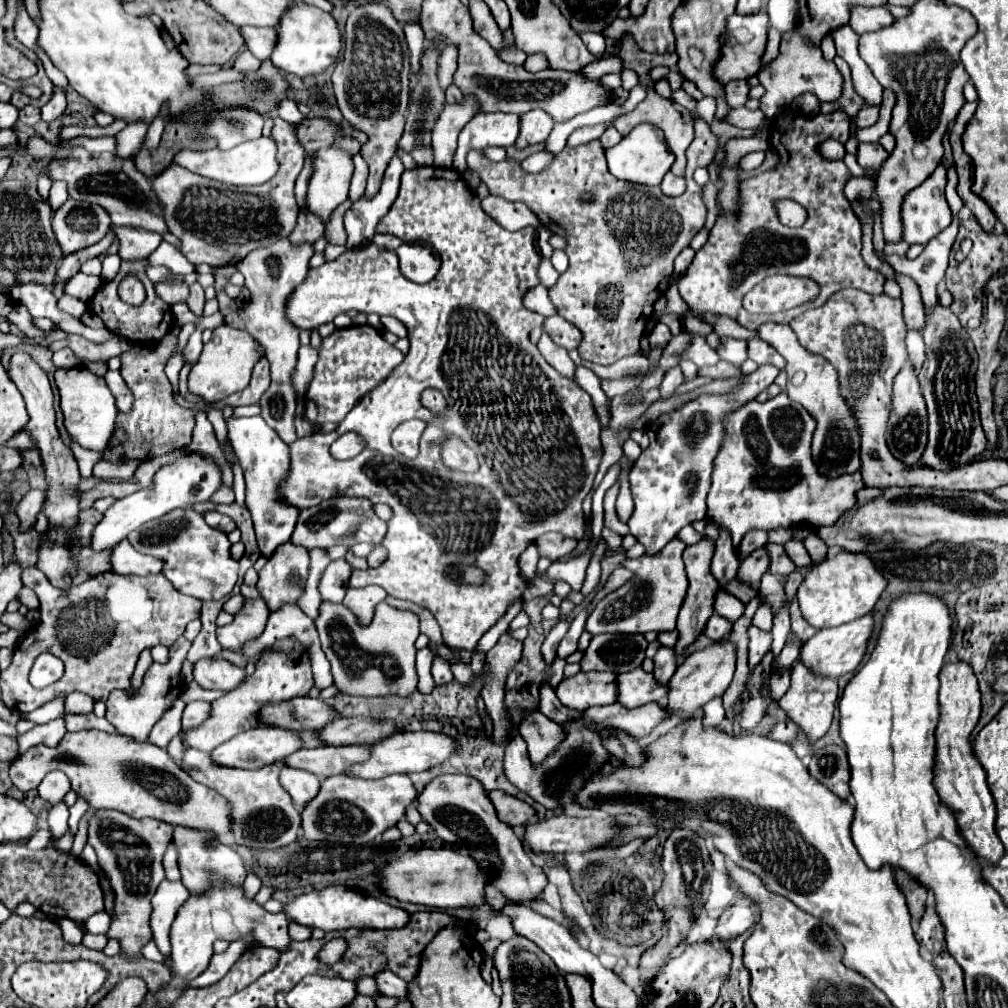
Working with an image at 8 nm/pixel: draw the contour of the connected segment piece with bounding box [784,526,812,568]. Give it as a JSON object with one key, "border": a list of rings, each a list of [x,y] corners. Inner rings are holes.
{"border":[[[798,526],[798,528],[794,530],[792,540],[788,540],[788,542],[784,544],[786,554],[790,556],[790,560],[792,560],[798,568],[802,568],[802,566],[806,566],[806,564],[812,562],[812,560],[810,560],[810,554],[806,552],[806,548],[804,548],[804,544],[802,544],[802,538],[808,536],[808,534],[810,534],[810,528],[808,528],[808,526]]]}

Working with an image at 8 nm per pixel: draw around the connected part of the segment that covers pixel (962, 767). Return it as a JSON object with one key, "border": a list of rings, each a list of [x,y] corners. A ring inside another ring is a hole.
{"border":[[[952,662],[946,664],[940,674],[940,722],[936,728],[936,780],[934,786],[940,794],[940,798],[952,808],[956,810],[956,820],[960,826],[960,832],[966,840],[966,844],[978,854],[978,858],[986,864],[996,864],[1002,856],[1004,856],[1004,846],[996,836],[994,830],[994,818],[996,818],[996,808],[994,808],[994,798],[986,786],[986,772],[982,770],[982,766],[978,764],[974,752],[972,752],[972,744],[970,744],[970,732],[974,730],[974,726],[978,724],[980,718],[980,688],[978,688],[978,680],[972,674],[972,668],[964,662]]]}

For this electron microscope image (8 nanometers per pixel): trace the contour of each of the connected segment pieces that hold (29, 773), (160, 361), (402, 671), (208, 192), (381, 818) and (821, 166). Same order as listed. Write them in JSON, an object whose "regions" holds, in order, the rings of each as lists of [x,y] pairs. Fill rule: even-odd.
{"regions":[[[[100,730],[66,732],[54,748],[44,744],[28,748],[10,764],[10,778],[18,790],[32,790],[38,788],[42,778],[52,770],[62,770],[70,778],[76,796],[84,798],[92,808],[112,808],[132,818],[156,818],[174,826],[216,834],[226,834],[232,828],[224,798],[216,794],[216,790],[194,782],[164,748],[150,742],[136,742],[134,738]]],[[[166,334],[154,348],[132,346],[130,350],[120,354],[120,374],[128,382],[130,390],[134,392],[134,406],[128,414],[118,414],[116,430],[110,438],[110,448],[104,452],[108,460],[122,460],[122,458],[136,458],[146,460],[152,456],[162,456],[172,450],[180,450],[190,444],[192,430],[194,430],[194,414],[176,404],[172,396],[170,382],[164,374],[166,362],[178,350],[178,336]]],[[[322,602],[320,604],[320,614],[314,620],[322,650],[326,658],[332,664],[332,676],[334,684],[338,686],[340,692],[352,694],[352,696],[408,696],[416,690],[418,676],[416,676],[416,648],[414,642],[418,638],[418,616],[410,610],[400,610],[390,606],[388,602],[380,602],[374,610],[374,618],[370,624],[362,626],[356,616],[346,610],[346,606],[340,602]]],[[[274,118],[272,138],[278,144],[280,170],[266,184],[228,186],[196,176],[178,164],[168,166],[160,176],[152,178],[152,188],[164,204],[164,220],[170,232],[180,238],[182,254],[192,264],[236,264],[252,250],[268,246],[276,238],[286,238],[294,230],[298,218],[294,182],[302,170],[306,152],[296,138],[296,126],[282,118]]],[[[392,774],[382,780],[364,780],[356,776],[328,776],[320,784],[320,794],[308,802],[302,812],[302,830],[308,840],[326,842],[326,844],[368,844],[374,836],[382,834],[386,828],[396,826],[396,822],[404,816],[408,804],[416,800],[416,788],[412,786],[406,774]]],[[[784,110],[774,120],[774,128],[780,128],[780,130],[772,130],[770,144],[778,150],[780,162],[776,164],[776,168],[772,168],[764,174],[758,174],[754,178],[748,178],[740,184],[740,206],[742,206],[740,214],[738,216],[722,216],[716,220],[708,242],[696,252],[694,262],[686,270],[686,276],[682,276],[682,280],[678,282],[680,296],[686,300],[686,304],[690,306],[694,316],[704,314],[704,312],[726,314],[726,316],[738,320],[742,326],[756,330],[764,322],[788,324],[792,318],[796,318],[805,311],[818,308],[834,292],[838,292],[842,288],[852,286],[852,288],[860,288],[868,294],[882,294],[886,278],[880,272],[870,270],[864,264],[862,254],[860,254],[860,250],[862,250],[860,220],[856,218],[850,202],[844,198],[844,184],[850,178],[850,170],[842,160],[826,160],[818,150],[820,142],[824,142],[828,138],[834,138],[838,142],[846,142],[850,138],[848,116],[842,110],[836,110],[832,114],[816,114],[816,116],[802,116],[792,110]],[[784,120],[788,120],[788,130],[780,128],[780,126],[784,126]],[[780,198],[790,198],[806,208],[808,220],[804,222],[804,226],[788,228],[788,226],[780,224],[778,214],[776,214],[776,200],[780,200]],[[770,274],[790,274],[790,276],[812,278],[820,284],[820,296],[800,308],[793,308],[787,312],[748,314],[742,306],[742,298],[754,288],[754,284],[758,284],[762,278],[766,278]]]]}

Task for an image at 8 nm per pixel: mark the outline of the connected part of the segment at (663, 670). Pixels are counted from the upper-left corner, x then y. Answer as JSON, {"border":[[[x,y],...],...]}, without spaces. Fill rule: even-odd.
{"border":[[[660,646],[660,650],[654,656],[654,676],[660,682],[668,682],[672,678],[672,674],[676,672],[676,650],[668,648],[668,646]]]}

